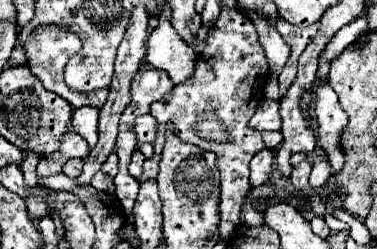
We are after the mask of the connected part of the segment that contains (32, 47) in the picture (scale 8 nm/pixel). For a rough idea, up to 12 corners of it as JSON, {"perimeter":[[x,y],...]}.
{"perimeter":[[57,25],[37,27],[25,51],[45,89],[71,107],[103,107],[109,89],[71,91],[65,63],[81,39]]}

